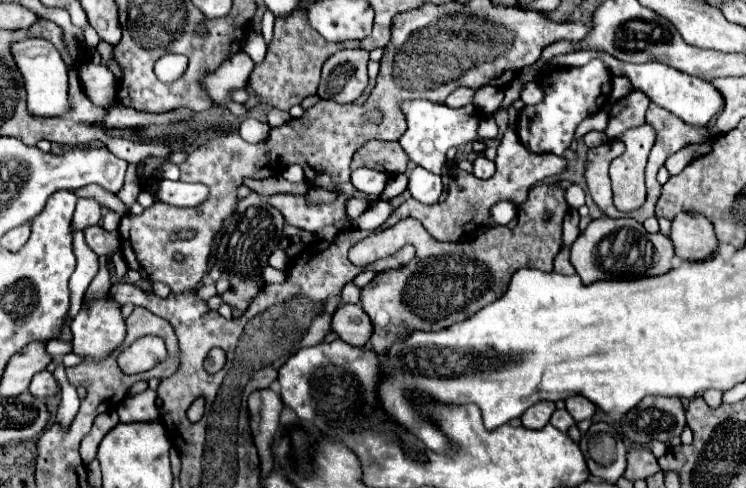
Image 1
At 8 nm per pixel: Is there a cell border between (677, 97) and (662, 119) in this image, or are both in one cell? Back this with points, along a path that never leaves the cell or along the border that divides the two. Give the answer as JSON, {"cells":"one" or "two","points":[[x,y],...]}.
{"cells":"two","points":[[651,101],[660,106],[660,108],[668,110],[674,116],[678,116],[686,124],[710,128]]}

